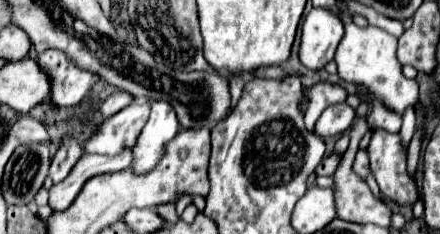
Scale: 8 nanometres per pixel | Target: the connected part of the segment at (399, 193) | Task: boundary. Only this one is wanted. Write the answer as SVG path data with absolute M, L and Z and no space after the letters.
M371 130L367 154L371 160L371 174L385 198L397 206L413 206L419 200L419 186L417 178L407 172L407 148L401 142L401 134Z

